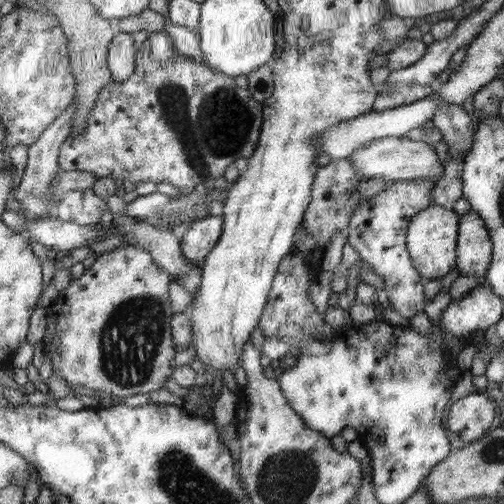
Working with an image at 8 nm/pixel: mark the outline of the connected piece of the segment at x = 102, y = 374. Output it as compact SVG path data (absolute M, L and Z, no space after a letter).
M130 244L97 256L92 267L86 269L80 278L73 278L46 310L42 342L48 346L54 371L72 386L110 392L114 398L149 394L162 388L172 374L172 360L176 354L173 330L170 330L170 320L175 314L170 308L168 284L170 273L156 266L150 253Z

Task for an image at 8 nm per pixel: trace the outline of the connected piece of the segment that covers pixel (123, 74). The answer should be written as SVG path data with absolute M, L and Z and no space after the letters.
M117 31L116 38L109 45L108 54L108 65L113 81L124 82L134 74L136 51L134 35Z

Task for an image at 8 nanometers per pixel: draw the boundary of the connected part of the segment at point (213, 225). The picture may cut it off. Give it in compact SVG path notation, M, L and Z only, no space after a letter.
M214 215L192 221L181 238L182 253L185 258L200 266L209 253L217 247L223 232L223 218Z

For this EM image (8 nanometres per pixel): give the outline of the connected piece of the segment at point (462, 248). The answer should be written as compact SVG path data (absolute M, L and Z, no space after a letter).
M470 209L462 215L458 236L459 273L478 277L483 282L488 266L491 264L492 252L493 245L485 220Z

